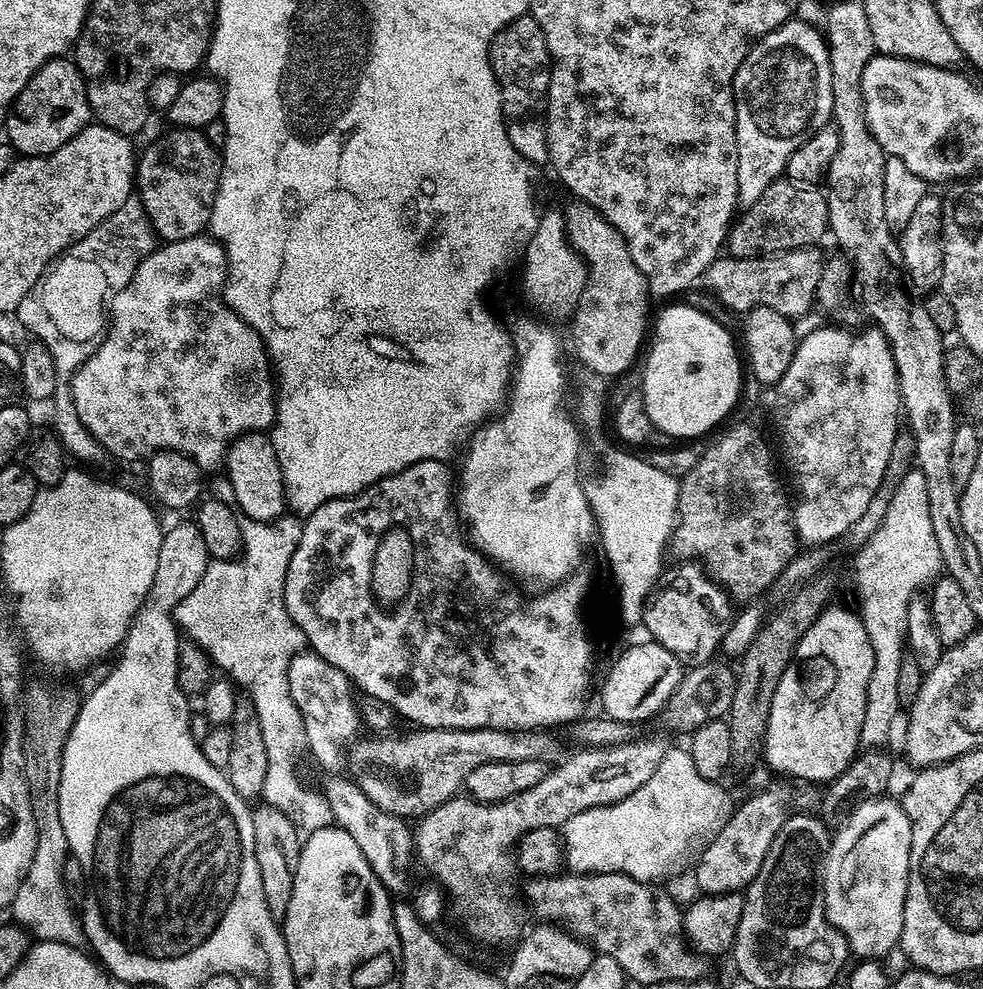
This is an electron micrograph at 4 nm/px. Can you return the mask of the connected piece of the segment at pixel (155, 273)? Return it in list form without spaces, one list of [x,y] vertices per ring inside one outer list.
[[[203,235],[191,236],[185,240],[174,240],[157,247],[155,252],[140,263],[128,285],[122,291],[115,293],[110,304],[112,325],[109,326],[104,341],[100,345],[99,343],[95,345],[96,353],[93,356],[91,353],[70,376],[72,405],[76,407],[76,416],[84,423],[89,434],[95,440],[100,441],[109,453],[113,452],[114,455],[121,456],[128,462],[139,461],[136,448],[144,448],[144,444],[156,444],[156,424],[172,424],[172,416],[176,416],[176,408],[184,408],[184,400],[192,400],[192,408],[200,408],[200,412],[208,412],[208,408],[212,408],[212,400],[216,400],[216,404],[224,404],[224,416],[228,416],[224,424],[236,424],[240,434],[252,434],[257,430],[271,429],[276,418],[276,400],[274,395],[272,396],[272,384],[268,381],[270,353],[265,345],[264,337],[256,333],[255,327],[241,313],[225,304],[222,295],[226,283],[225,276],[223,248],[215,240],[205,238]]]

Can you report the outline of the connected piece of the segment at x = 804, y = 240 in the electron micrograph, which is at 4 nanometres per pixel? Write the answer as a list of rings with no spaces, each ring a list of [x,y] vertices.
[[[787,178],[775,180],[766,194],[742,215],[740,221],[737,219],[731,225],[726,240],[727,255],[737,258],[775,256],[778,252],[812,248],[829,231],[827,195],[817,185],[799,184]]]

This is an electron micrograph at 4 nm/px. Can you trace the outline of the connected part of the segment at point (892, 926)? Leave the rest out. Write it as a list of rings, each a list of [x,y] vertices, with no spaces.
[[[861,799],[851,809],[852,817],[848,816],[839,825],[836,833],[840,833],[831,837],[828,858],[824,861],[824,907],[828,910],[828,921],[847,938],[849,953],[860,960],[879,961],[880,956],[899,945],[902,934],[910,870],[912,823],[903,807],[897,801],[895,804],[888,799]]]

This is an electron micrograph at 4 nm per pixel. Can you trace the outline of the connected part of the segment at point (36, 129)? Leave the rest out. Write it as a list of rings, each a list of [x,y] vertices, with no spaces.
[[[53,58],[45,60],[13,102],[6,121],[6,140],[25,157],[49,156],[66,146],[92,119],[92,107],[88,104],[80,69],[71,59]]]

